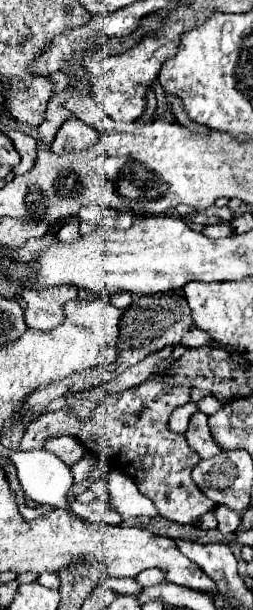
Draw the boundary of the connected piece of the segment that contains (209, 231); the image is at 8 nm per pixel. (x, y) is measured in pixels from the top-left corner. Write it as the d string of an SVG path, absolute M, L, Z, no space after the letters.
M213 224L213 226L205 226L203 234L211 240L217 240L223 236L231 236L231 228L229 228L229 224Z

